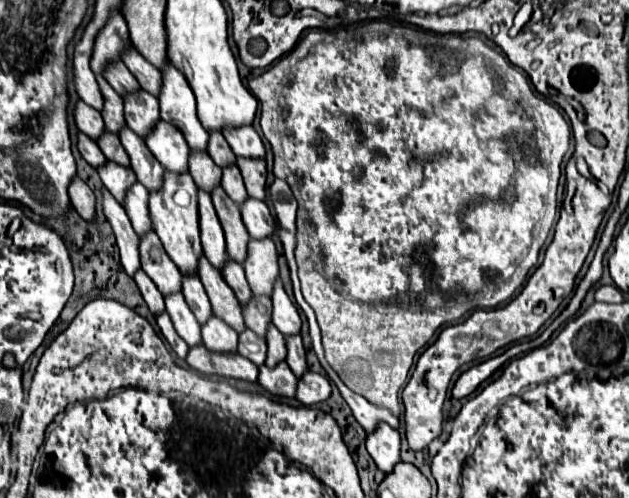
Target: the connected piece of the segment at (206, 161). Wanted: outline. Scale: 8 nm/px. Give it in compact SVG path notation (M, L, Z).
M190 154L190 176L194 178L196 186L204 192L212 192L220 186L222 180L222 168L214 164L214 160L208 154Z

